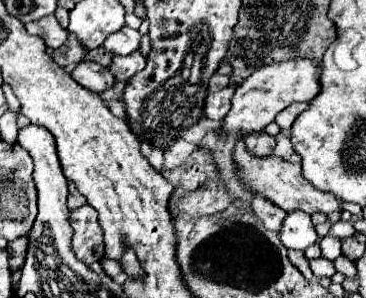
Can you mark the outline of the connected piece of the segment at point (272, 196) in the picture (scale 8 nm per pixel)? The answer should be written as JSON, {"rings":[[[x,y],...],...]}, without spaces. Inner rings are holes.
{"rings":[[[239,141],[235,147],[235,163],[239,165],[239,177],[251,185],[257,193],[265,195],[269,201],[273,201],[277,207],[281,207],[287,213],[293,211],[303,211],[307,215],[313,213],[333,213],[333,211],[343,211],[341,207],[341,199],[337,199],[335,195],[329,195],[327,191],[317,191],[317,187],[313,187],[303,175],[301,175],[301,165],[299,163],[291,163],[291,161],[283,161],[279,157],[265,157],[259,159],[255,155],[251,155],[245,149],[245,143]]]}

